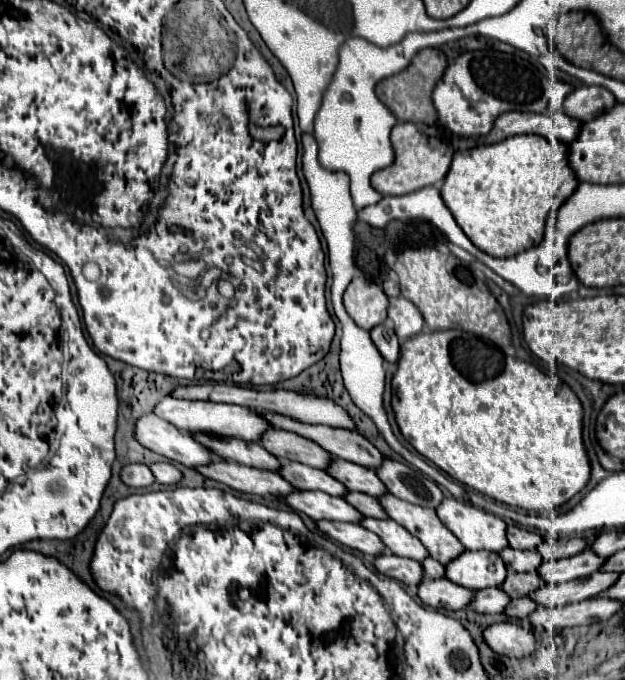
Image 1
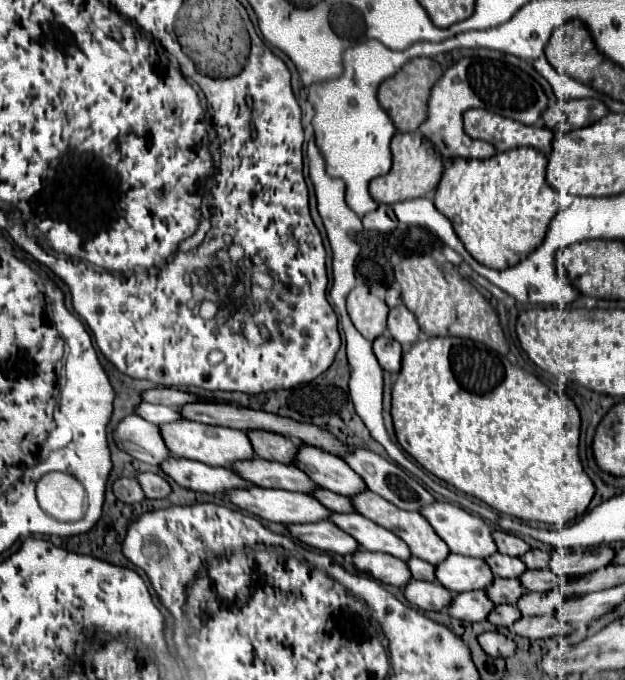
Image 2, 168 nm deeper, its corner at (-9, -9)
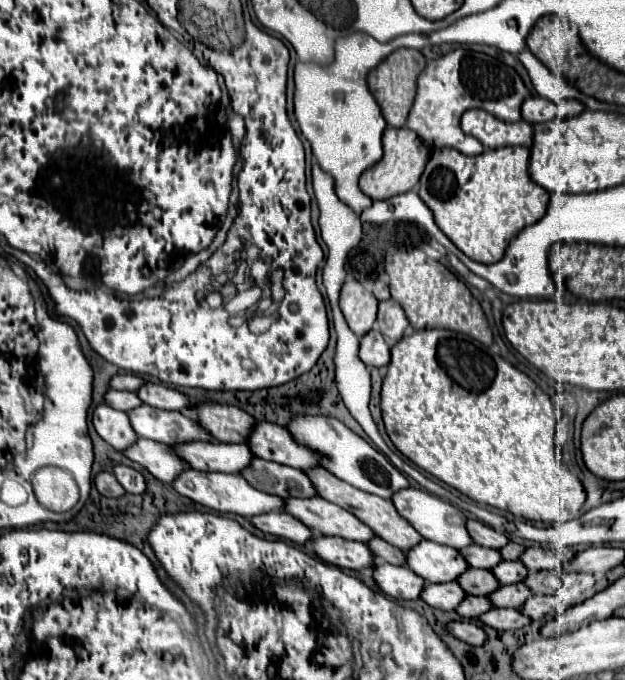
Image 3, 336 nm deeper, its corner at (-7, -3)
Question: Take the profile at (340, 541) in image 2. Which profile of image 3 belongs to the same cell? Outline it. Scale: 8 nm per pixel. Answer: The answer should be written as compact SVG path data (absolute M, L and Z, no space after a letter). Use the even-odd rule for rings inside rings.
M267 512L251 518L251 522L265 534L273 534L277 538L295 542L295 544L307 544L313 540L313 532L307 530L297 518L291 518L287 512Z

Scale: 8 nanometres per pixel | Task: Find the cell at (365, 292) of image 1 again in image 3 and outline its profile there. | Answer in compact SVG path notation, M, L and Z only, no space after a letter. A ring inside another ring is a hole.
M347 280L341 290L341 312L349 328L363 338L375 324L377 318L377 298L365 290L357 280Z

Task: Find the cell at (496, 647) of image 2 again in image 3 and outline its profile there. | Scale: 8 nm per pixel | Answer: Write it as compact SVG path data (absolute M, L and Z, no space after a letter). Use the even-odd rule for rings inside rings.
M467 620L451 622L447 628L449 628L449 632L453 636L457 636L459 640L463 640L463 642L467 642L471 646L483 646L483 642L487 640L487 634L483 632L483 628L473 624L473 622L467 622Z

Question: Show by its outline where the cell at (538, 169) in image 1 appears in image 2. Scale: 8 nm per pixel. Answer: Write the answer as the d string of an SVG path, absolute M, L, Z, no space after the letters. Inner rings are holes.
M515 148L495 154L489 160L467 160L467 158L447 158L443 160L443 176L435 188L433 204L449 218L455 234L463 242L465 250L483 266L505 270L527 256L547 232L553 216L559 212L557 192L545 184L545 156L535 148Z

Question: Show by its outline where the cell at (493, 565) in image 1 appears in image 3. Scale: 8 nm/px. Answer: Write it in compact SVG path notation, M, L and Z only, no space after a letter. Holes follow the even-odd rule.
M423 540L407 552L407 566L425 582L453 582L467 570L467 560L459 550L443 544Z

